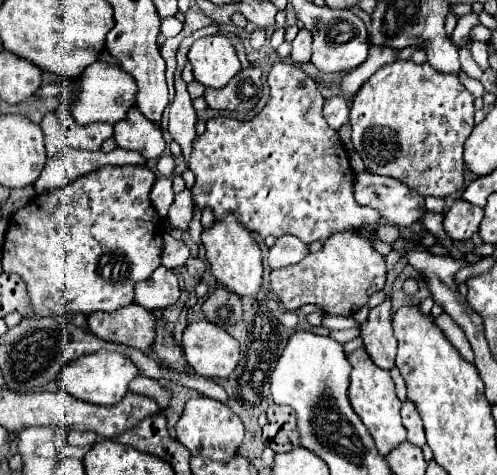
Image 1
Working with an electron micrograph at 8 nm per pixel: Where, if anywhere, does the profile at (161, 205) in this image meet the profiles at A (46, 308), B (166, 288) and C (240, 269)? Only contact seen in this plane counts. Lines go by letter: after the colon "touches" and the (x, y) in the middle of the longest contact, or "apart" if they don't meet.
A: touches (152, 203)
B: apart
C: apart

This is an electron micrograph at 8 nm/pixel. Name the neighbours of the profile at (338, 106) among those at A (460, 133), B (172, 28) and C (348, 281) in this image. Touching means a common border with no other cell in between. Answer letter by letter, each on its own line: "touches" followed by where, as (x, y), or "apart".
A: touches (349, 111)
B: apart
C: apart

